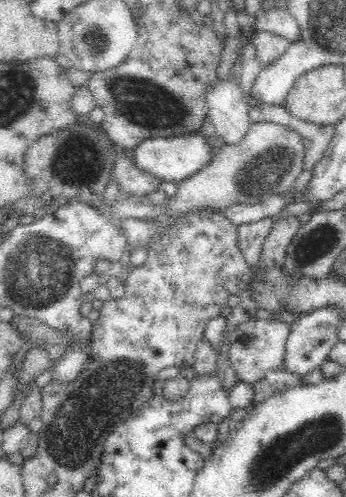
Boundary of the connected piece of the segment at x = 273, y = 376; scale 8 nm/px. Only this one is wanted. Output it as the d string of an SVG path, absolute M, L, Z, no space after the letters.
M284 365L276 367L272 371L266 371L264 379L260 379L253 384L254 399L252 399L249 407L256 408L270 397L300 386L302 383L301 376L289 371Z

